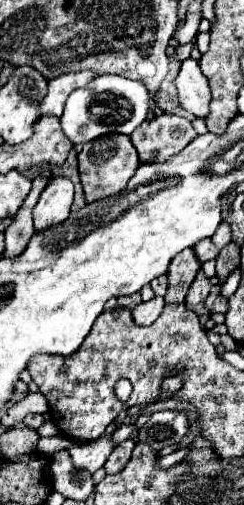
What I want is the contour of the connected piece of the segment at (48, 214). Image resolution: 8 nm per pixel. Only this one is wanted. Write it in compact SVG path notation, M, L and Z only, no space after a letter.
M52 176L34 206L34 228L44 230L64 222L70 214L74 184L66 176Z

